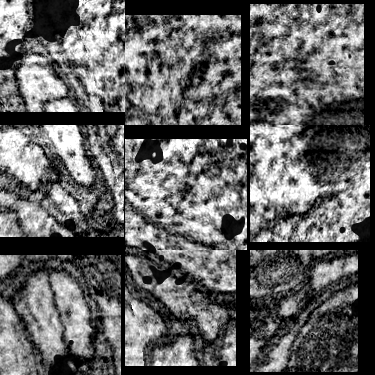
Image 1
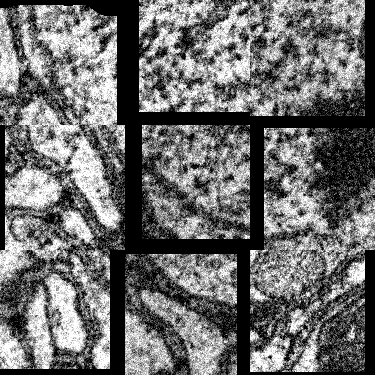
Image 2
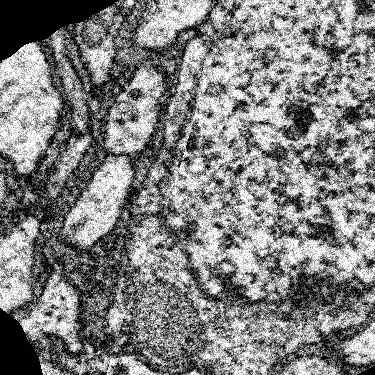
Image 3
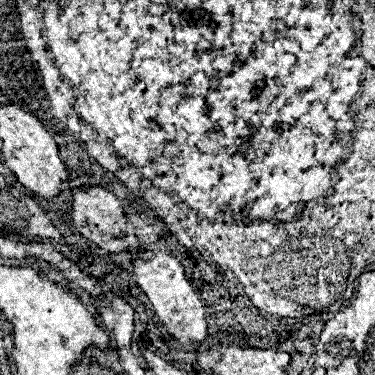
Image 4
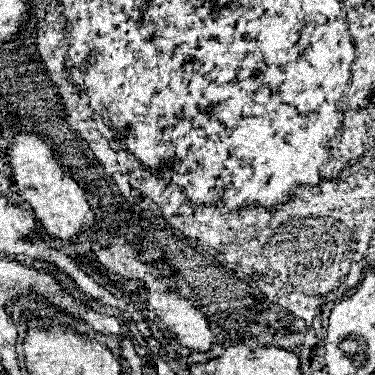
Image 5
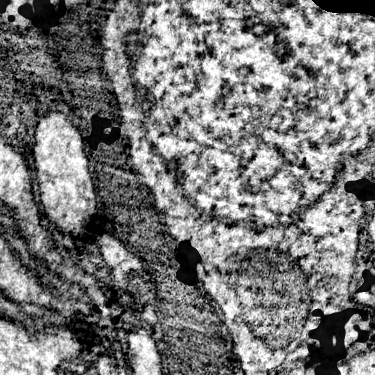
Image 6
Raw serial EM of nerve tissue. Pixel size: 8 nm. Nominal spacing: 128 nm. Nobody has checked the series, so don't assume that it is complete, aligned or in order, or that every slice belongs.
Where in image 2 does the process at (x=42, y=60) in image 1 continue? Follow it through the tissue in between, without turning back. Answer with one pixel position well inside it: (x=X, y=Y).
(x=39, y=124)

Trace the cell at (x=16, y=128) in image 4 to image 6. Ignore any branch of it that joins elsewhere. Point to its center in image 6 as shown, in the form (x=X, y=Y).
(x=67, y=188)

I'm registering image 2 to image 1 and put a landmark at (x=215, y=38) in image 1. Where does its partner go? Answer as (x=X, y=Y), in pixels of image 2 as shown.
(x=246, y=24)

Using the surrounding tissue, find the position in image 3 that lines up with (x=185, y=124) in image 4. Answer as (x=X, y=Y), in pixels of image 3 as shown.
(x=245, y=146)

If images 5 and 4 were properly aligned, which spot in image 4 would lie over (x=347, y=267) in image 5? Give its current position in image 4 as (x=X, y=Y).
(x=343, y=282)

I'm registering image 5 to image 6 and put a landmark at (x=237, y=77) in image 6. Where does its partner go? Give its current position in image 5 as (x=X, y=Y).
(x=199, y=51)

